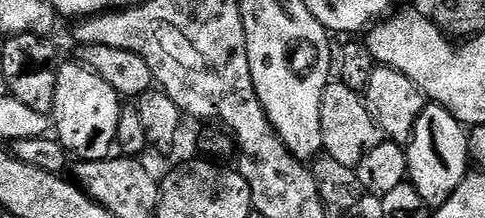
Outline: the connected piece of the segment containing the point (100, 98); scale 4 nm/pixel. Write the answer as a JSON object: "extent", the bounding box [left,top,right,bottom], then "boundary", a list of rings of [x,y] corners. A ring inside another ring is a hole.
{"extent":[50,61,122,163],"boundary":[[[76,61],[65,62],[58,73],[54,105],[50,112],[55,138],[69,156],[85,163],[109,158],[116,146],[121,106],[122,96],[114,89],[110,89],[110,85],[106,85],[106,81],[98,77],[98,73],[80,66]]]}

